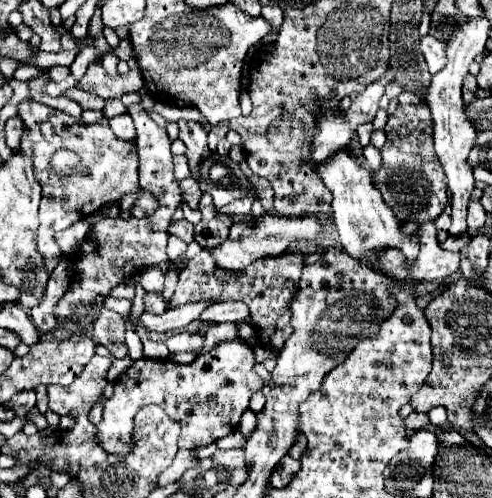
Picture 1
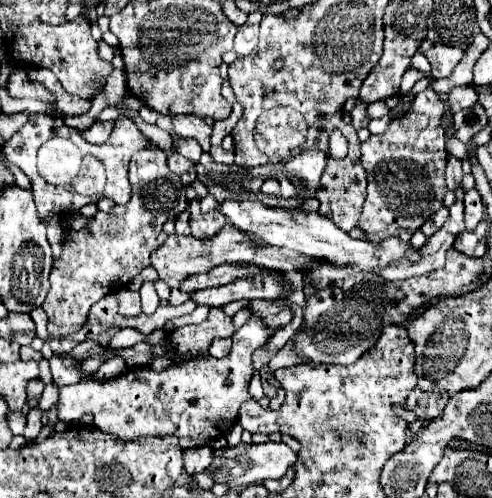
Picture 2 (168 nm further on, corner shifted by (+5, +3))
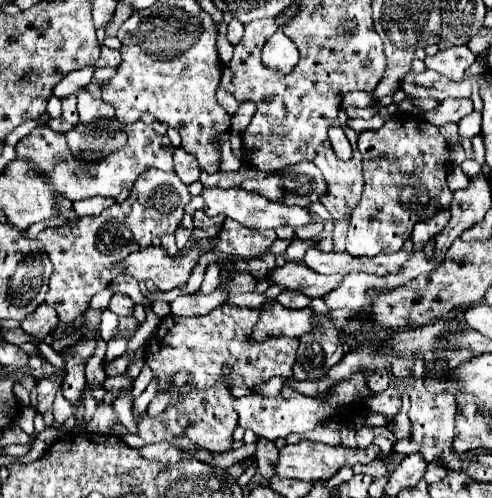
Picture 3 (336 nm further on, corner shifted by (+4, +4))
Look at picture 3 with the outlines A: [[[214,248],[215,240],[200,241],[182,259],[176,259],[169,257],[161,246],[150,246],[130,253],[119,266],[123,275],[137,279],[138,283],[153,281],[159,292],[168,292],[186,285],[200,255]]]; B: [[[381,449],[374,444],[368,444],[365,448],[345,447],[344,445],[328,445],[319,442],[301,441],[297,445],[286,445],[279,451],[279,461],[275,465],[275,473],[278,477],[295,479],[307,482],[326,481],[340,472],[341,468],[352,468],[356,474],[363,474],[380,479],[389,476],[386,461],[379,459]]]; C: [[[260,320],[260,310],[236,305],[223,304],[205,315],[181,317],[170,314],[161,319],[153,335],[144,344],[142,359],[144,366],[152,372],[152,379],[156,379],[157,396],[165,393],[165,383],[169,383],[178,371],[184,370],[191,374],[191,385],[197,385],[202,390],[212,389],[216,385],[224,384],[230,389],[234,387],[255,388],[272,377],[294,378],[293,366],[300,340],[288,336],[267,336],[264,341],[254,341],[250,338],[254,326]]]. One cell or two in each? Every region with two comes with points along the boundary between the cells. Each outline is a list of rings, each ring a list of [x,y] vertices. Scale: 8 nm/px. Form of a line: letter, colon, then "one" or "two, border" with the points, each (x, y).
A: one
B: two, border (379, 459), (373, 460), (368, 464), (358, 462), (352, 468)
C: one

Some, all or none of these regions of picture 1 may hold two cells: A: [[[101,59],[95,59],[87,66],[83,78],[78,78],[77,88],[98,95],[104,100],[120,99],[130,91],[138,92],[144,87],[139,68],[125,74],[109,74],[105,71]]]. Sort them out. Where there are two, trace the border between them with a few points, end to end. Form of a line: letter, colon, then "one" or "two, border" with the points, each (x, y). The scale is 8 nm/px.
A: one

